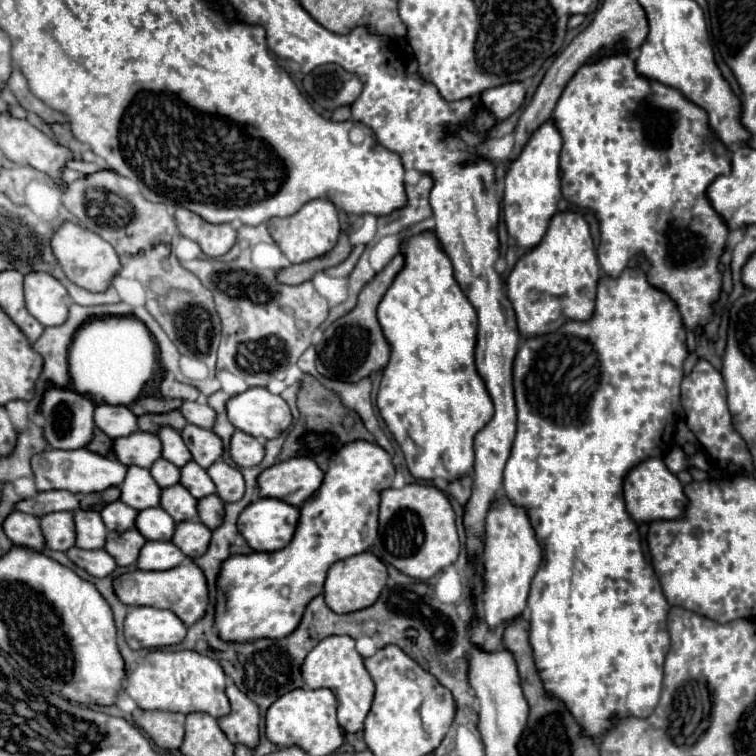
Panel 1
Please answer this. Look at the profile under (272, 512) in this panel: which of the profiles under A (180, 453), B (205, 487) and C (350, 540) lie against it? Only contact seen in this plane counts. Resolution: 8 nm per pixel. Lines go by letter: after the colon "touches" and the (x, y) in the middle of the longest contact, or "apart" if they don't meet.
A: apart
B: apart
C: touches (289, 542)

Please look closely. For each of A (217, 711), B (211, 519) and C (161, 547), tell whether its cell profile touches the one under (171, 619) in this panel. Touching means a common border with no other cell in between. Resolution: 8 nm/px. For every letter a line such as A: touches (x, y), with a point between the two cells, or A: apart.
A: touches (152, 649)
B: apart
C: apart

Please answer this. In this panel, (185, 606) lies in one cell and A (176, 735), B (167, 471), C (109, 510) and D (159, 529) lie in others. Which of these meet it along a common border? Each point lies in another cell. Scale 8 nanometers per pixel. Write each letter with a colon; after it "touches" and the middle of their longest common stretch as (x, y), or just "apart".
A: apart
B: apart
C: apart
D: apart

